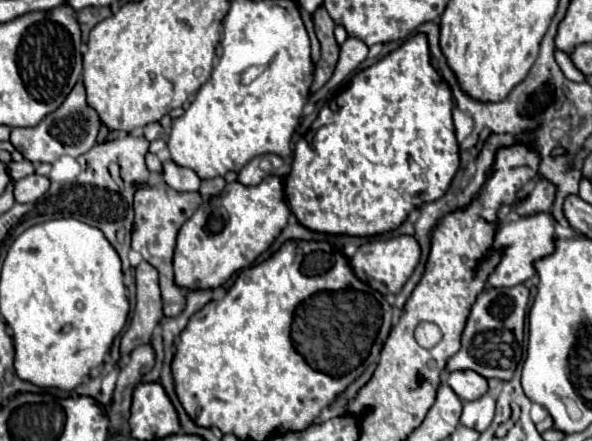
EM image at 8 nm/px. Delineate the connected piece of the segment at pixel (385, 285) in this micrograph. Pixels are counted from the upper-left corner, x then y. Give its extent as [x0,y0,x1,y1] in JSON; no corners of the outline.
[350,235,420,297]

